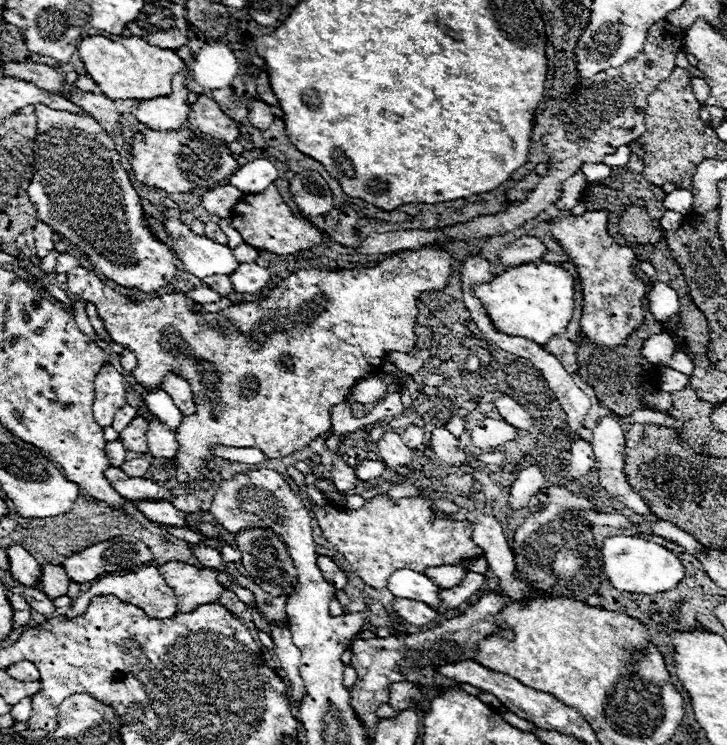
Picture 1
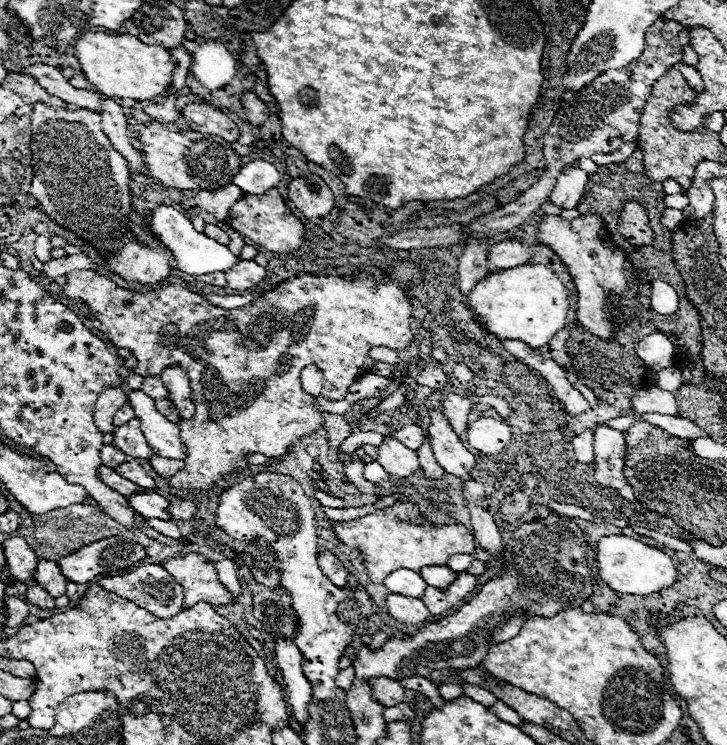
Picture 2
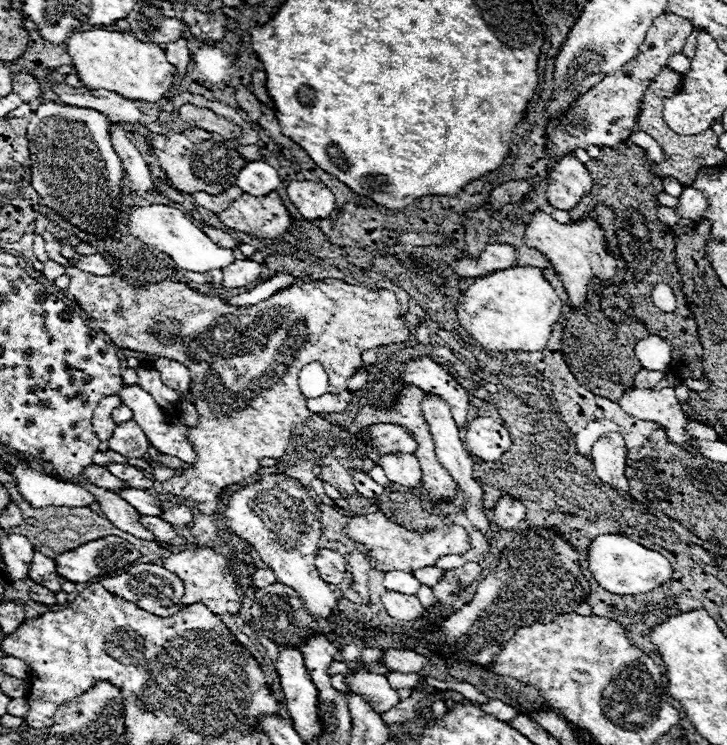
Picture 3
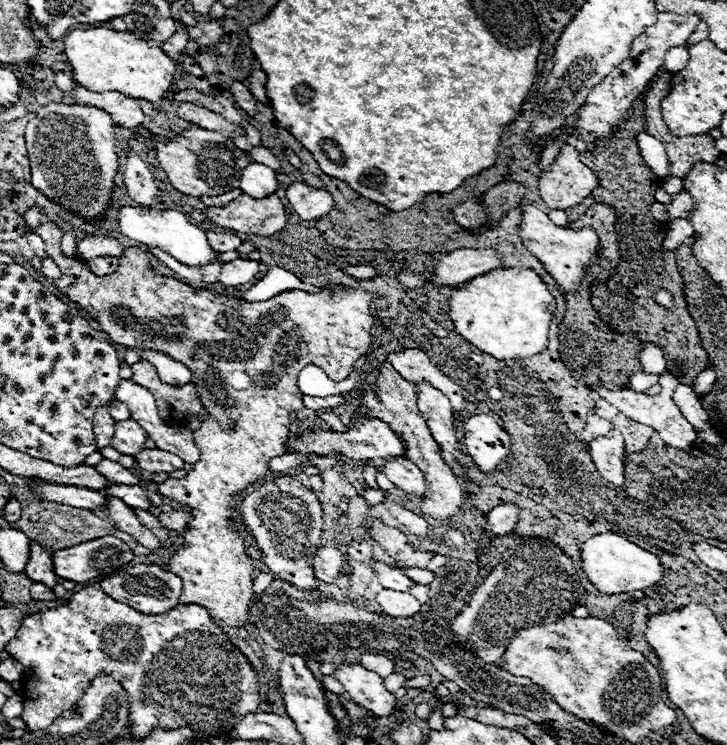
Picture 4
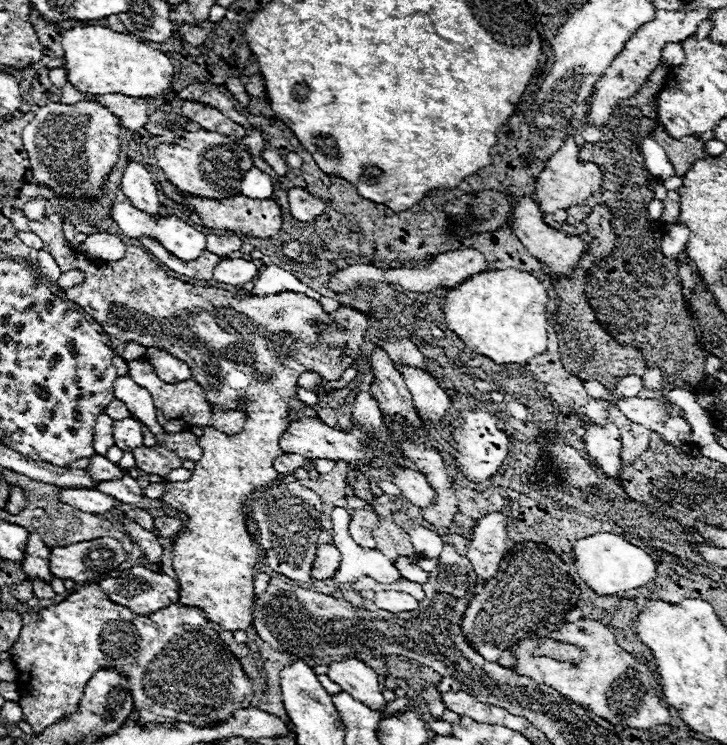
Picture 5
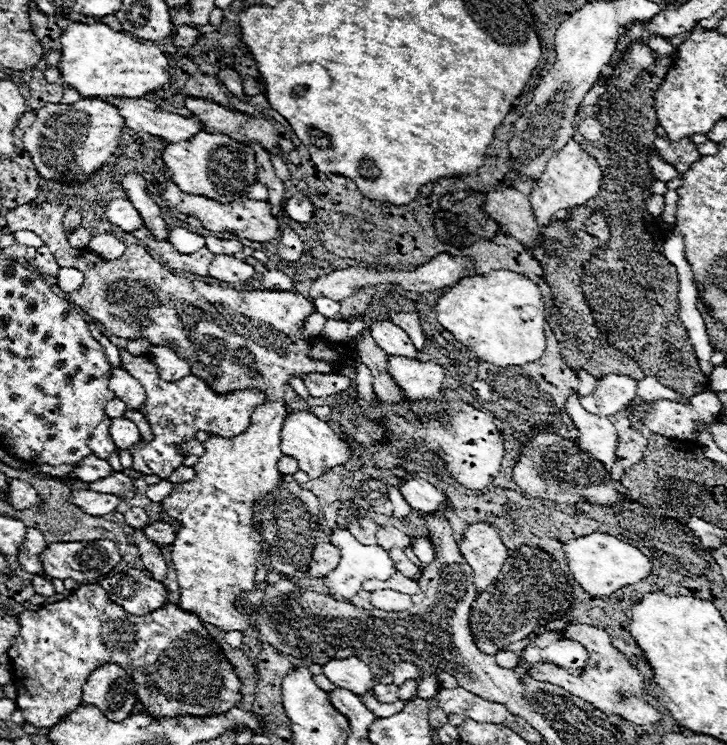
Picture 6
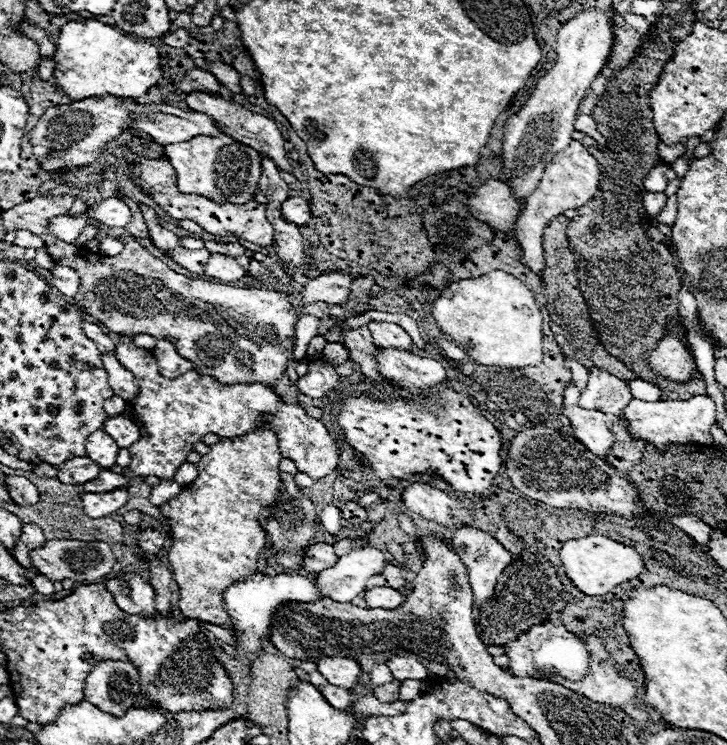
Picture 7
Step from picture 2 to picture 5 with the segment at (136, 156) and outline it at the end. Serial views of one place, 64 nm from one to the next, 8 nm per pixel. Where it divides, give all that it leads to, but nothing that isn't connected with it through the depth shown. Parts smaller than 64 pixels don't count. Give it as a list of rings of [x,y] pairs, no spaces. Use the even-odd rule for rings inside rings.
[[[130,162],[122,176],[120,190],[126,194],[126,198],[132,202],[134,208],[138,208],[154,218],[160,218],[160,202],[156,196],[158,190],[146,168],[142,168],[136,162]]]

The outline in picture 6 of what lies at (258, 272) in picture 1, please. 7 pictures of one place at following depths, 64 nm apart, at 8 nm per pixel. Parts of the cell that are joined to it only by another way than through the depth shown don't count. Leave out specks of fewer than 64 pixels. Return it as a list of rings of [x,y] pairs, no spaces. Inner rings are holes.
[[[218,254],[218,256],[214,256],[214,260],[208,266],[208,274],[220,282],[232,282],[234,284],[234,282],[250,280],[256,274],[256,270],[250,264],[236,260],[234,256]]]

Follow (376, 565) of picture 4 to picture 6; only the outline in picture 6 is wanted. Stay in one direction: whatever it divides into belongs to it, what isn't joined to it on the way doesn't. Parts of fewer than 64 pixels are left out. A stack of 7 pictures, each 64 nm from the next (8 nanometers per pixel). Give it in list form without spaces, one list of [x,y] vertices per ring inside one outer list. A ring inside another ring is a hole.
[[[330,504],[330,506],[322,508],[322,516],[324,516],[324,520],[326,520],[328,530],[332,530],[331,543],[341,552],[340,564],[336,566],[336,570],[330,572],[330,574],[326,574],[326,576],[322,578],[324,584],[330,588],[330,592],[332,592],[336,598],[340,598],[340,600],[350,600],[352,596],[358,594],[358,590],[360,590],[360,586],[362,586],[364,580],[370,580],[370,578],[386,580],[386,578],[392,576],[392,572],[394,572],[394,564],[392,564],[388,552],[382,550],[378,545],[362,545],[357,542],[345,527],[338,525],[340,508],[338,508],[336,504]]]

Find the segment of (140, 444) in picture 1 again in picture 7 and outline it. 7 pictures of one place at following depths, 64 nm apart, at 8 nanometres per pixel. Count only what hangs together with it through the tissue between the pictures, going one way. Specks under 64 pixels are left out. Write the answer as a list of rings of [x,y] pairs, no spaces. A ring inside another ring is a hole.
[[[120,414],[106,418],[104,428],[106,428],[106,434],[110,434],[110,438],[114,438],[114,442],[120,448],[128,448],[128,446],[132,446],[140,438],[138,426],[130,418],[120,416]]]

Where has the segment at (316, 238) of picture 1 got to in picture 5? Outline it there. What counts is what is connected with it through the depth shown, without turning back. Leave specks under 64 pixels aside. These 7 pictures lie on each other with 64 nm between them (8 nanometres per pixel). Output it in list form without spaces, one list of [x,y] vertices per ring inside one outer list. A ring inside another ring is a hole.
[[[186,194],[186,204],[192,212],[196,212],[200,216],[202,226],[214,228],[214,230],[232,230],[236,234],[240,232],[240,234],[252,236],[252,238],[272,238],[272,236],[276,236],[276,232],[282,226],[280,206],[272,198],[254,200],[254,198],[248,198],[248,196],[234,196],[234,198],[220,202],[220,200],[210,200],[210,198]]]

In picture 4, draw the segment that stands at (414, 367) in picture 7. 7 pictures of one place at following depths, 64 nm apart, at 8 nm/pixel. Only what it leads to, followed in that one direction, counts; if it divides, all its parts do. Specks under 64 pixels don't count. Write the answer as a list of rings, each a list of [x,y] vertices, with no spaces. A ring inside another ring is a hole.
[[[428,382],[414,384],[414,390],[418,390],[418,408],[424,414],[422,418],[430,426],[430,432],[440,446],[444,462],[448,462],[448,466],[452,468],[456,478],[460,478],[464,482],[466,466],[458,462],[458,440],[456,440],[454,426],[452,426],[450,400],[440,390],[430,386]]]

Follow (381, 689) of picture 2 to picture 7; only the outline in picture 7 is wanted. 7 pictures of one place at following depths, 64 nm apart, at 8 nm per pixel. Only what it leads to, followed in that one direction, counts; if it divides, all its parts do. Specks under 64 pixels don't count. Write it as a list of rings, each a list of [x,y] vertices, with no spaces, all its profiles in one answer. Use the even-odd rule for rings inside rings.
[[[340,656],[320,658],[316,662],[316,668],[330,684],[342,686],[346,690],[356,688],[360,682],[360,674],[362,674],[362,668],[358,662],[348,660],[348,658],[340,658]]]

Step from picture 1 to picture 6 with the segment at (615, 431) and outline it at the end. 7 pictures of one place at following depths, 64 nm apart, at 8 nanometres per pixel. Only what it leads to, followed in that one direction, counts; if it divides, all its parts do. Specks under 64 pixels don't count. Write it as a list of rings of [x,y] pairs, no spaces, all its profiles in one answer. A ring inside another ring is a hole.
[[[570,394],[566,402],[566,414],[578,428],[578,444],[582,444],[586,452],[590,452],[606,466],[606,470],[610,470],[616,460],[618,444],[618,434],[612,422],[608,422],[608,418],[604,416],[600,418],[596,414],[586,412],[578,402],[578,394]]]

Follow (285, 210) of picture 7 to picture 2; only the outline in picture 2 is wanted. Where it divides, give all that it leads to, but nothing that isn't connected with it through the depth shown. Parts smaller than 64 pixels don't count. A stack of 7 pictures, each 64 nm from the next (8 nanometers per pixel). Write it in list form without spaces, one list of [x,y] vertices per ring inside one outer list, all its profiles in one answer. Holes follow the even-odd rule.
[[[310,174],[288,184],[288,198],[306,218],[324,218],[334,208],[334,194],[322,178]]]

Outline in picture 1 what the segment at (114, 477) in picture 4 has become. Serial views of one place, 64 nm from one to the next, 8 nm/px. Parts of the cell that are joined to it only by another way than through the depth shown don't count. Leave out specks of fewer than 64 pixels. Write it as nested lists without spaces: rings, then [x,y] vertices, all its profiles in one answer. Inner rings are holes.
[[[150,454],[140,456],[140,458],[134,458],[134,460],[128,460],[120,468],[122,468],[122,472],[126,472],[132,478],[144,478],[148,466],[150,466]]]

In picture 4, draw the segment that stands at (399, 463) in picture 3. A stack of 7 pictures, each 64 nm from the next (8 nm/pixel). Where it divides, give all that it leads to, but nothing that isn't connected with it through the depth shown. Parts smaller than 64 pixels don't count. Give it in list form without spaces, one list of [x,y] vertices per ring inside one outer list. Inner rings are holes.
[[[400,458],[400,460],[388,460],[384,464],[384,474],[388,476],[390,482],[394,482],[402,492],[416,496],[416,498],[424,498],[426,494],[426,480],[424,474],[416,468],[416,464],[412,464],[408,458]]]

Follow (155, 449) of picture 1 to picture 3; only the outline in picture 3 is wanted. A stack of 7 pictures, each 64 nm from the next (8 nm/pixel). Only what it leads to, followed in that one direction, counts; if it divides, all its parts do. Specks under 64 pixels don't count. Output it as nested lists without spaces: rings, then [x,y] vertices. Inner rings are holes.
[[[124,384],[118,396],[122,398],[122,404],[134,410],[134,422],[142,426],[148,436],[148,442],[158,452],[176,456],[186,464],[192,464],[196,460],[196,452],[194,448],[190,448],[190,442],[186,438],[186,426],[170,424],[160,406],[146,390],[136,384]]]

